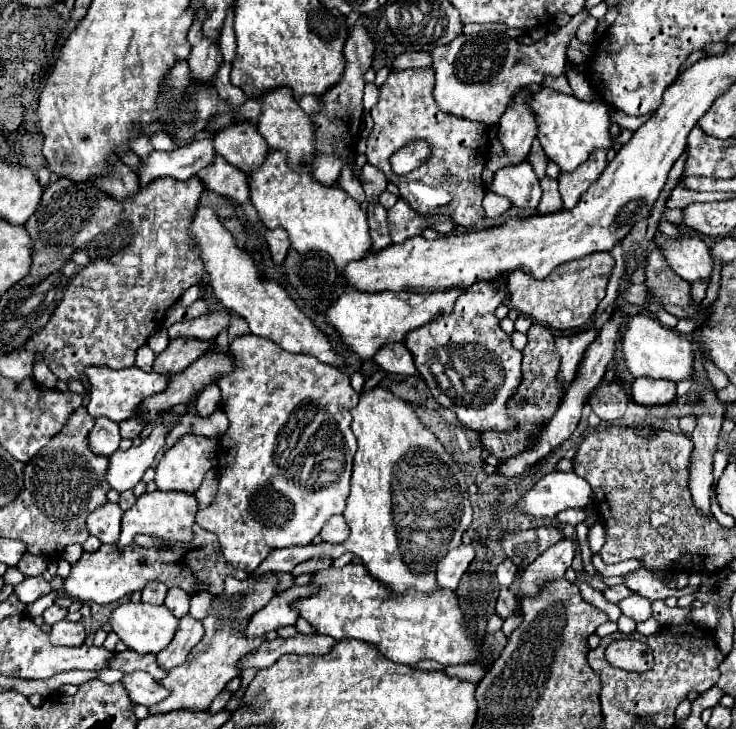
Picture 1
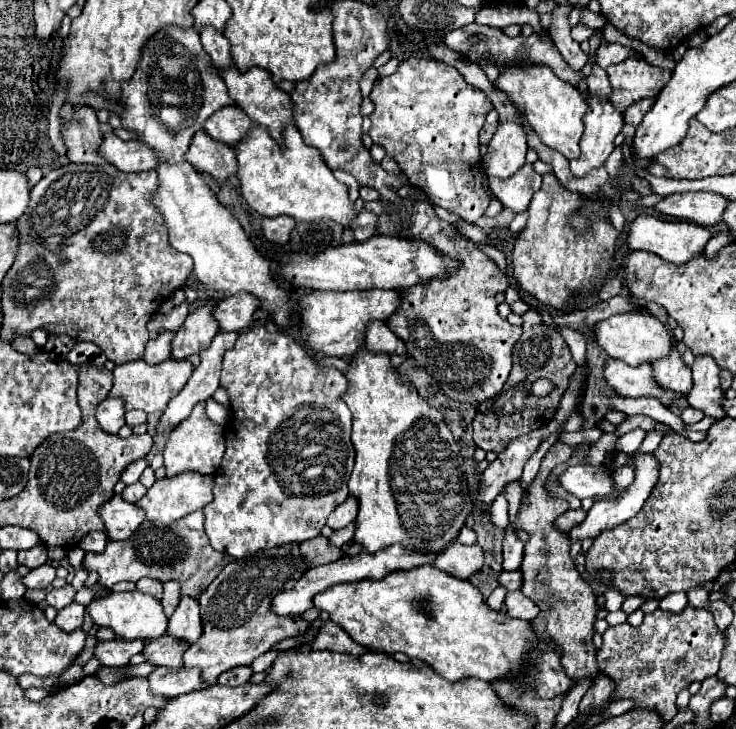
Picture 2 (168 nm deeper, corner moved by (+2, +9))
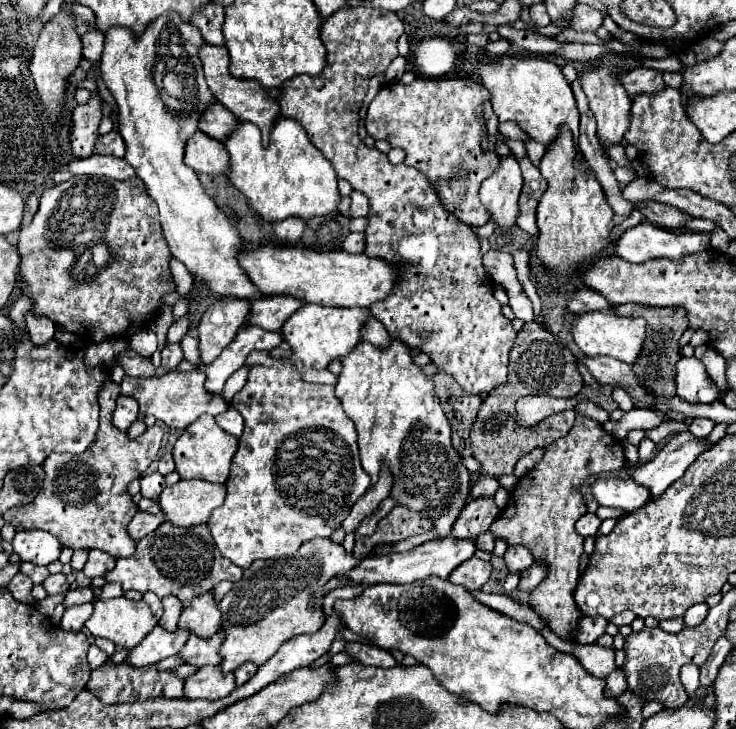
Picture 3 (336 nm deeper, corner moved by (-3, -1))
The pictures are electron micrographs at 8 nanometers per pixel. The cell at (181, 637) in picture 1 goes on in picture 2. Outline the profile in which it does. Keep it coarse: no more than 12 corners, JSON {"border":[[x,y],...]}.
{"border":[[180,599],[168,635],[190,645],[202,635],[196,599]]}

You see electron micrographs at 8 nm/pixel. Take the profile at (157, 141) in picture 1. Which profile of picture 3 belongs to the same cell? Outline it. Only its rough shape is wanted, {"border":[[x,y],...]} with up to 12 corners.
{"border":[[115,131],[99,135],[95,155],[125,155],[123,137]]}

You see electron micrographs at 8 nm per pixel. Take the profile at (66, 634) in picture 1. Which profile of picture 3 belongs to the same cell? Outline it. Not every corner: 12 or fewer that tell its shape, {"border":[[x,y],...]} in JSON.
{"border":[[93,603],[67,607],[61,627],[79,631],[93,613]]}

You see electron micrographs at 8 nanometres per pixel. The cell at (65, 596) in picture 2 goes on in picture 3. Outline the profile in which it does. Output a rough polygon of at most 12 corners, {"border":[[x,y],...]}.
{"border":[[77,587],[65,595],[65,607],[95,601],[91,587]]}

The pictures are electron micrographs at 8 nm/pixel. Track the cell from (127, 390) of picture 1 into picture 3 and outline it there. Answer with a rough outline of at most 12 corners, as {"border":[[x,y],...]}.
{"border":[[201,369],[125,377],[121,395],[143,415],[187,429],[229,409]]}

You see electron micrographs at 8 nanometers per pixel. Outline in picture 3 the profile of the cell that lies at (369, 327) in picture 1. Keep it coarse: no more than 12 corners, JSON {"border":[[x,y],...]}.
{"border":[[307,303],[281,333],[307,369],[353,351],[371,311]]}

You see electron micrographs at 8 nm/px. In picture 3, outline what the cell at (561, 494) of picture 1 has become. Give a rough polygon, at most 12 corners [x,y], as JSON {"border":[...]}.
{"border":[[599,479],[599,505],[631,513],[651,495],[633,479]]}

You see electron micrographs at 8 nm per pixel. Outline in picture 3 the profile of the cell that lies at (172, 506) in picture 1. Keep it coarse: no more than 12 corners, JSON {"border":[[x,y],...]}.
{"border":[[209,481],[163,489],[161,511],[177,527],[207,523],[227,489]]}

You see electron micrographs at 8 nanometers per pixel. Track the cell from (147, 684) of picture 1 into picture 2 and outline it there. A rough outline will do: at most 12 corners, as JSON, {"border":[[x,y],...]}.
{"border":[[156,667],[148,689],[166,699],[202,689],[200,669]]}

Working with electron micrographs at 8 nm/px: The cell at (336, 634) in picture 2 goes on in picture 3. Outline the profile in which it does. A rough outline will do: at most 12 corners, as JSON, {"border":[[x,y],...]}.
{"border":[[347,643],[359,663],[373,667],[395,667],[389,651],[375,645]]}

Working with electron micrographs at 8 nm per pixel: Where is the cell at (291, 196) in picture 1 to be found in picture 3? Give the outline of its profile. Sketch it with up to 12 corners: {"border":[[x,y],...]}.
{"border":[[295,119],[239,121],[227,175],[267,221],[337,211],[333,165]]}

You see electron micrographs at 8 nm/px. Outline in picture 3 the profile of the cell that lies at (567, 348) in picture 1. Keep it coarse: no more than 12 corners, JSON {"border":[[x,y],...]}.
{"border":[[617,307],[643,317],[647,339],[633,363],[653,395],[675,393],[679,339],[689,329],[683,307]]}

